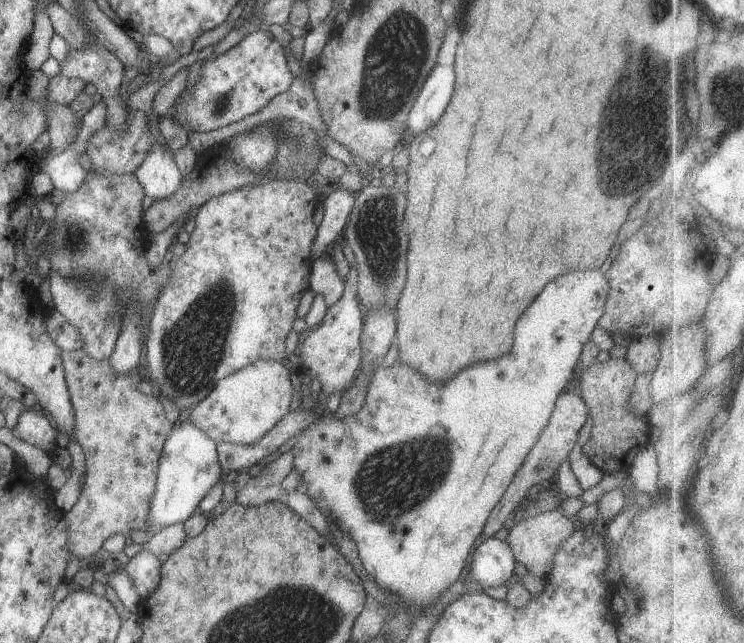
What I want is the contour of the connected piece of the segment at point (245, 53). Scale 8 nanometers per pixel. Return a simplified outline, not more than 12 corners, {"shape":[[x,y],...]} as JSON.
{"shape":[[254,31],[203,65],[170,115],[188,132],[238,122],[294,80]]}

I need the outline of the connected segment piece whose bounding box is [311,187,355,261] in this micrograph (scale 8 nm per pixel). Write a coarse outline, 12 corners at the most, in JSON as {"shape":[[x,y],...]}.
{"shape":[[334,187],[312,243],[312,260],[330,256],[355,196]]}

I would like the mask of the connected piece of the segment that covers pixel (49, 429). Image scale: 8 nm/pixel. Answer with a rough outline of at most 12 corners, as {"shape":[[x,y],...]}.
{"shape":[[38,406],[25,408],[11,431],[53,458],[59,430]]}

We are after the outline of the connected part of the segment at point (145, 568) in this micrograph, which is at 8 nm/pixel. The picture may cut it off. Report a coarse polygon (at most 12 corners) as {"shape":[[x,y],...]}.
{"shape":[[146,549],[126,564],[142,601],[161,581],[161,564]]}

